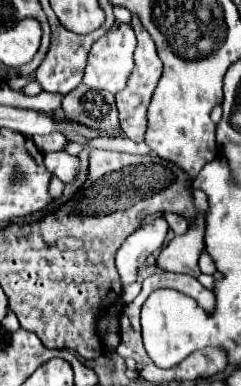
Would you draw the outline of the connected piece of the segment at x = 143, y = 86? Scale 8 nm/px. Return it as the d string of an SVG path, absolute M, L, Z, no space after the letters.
M133 18L131 20L131 28L135 30L135 36L137 36L137 48L135 48L135 66L133 66L133 72L131 72L131 78L127 80L127 86L123 92L115 94L115 100L117 100L117 110L119 110L119 120L121 120L121 128L125 132L127 138L135 140L135 142L143 142L143 136L145 136L145 122L147 122L147 106L149 106L149 100L153 96L153 90L161 78L161 60L155 52L155 44L151 40L151 36L147 34L147 30L143 28L143 24L139 22L139 18Z

